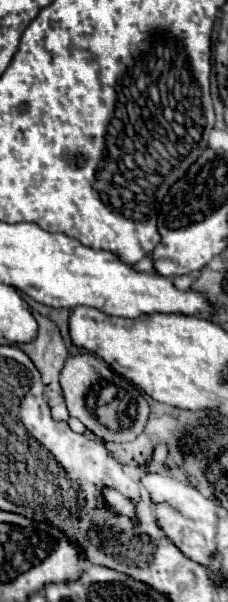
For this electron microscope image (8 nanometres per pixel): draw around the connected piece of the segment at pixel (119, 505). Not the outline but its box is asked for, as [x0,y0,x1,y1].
[101,488,135,518]

